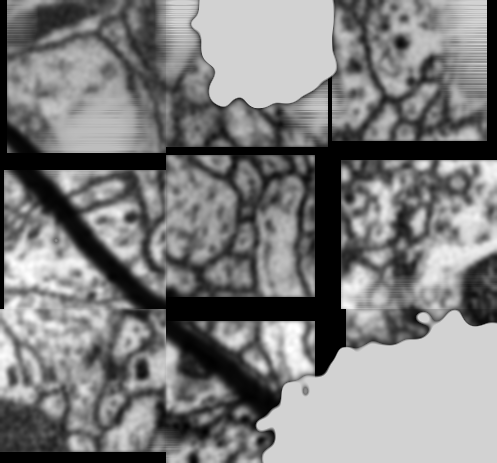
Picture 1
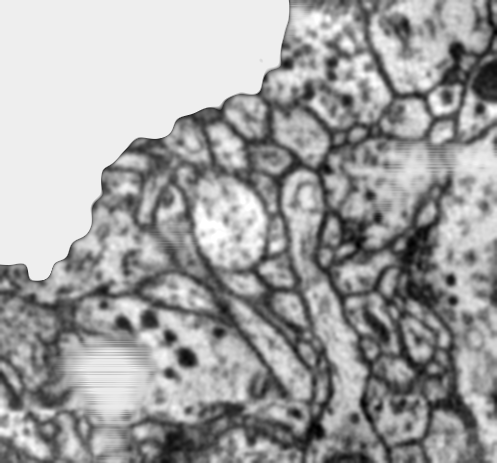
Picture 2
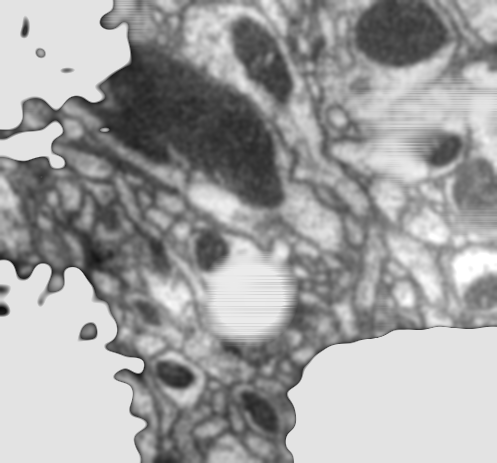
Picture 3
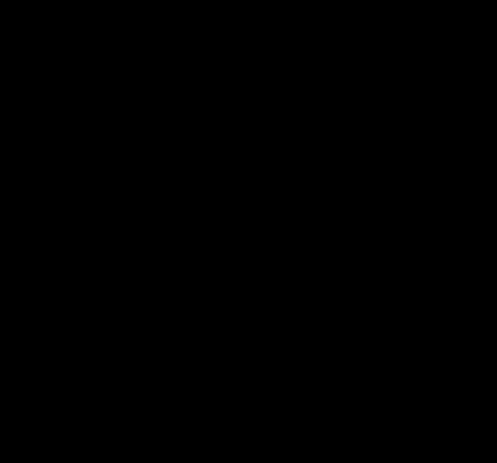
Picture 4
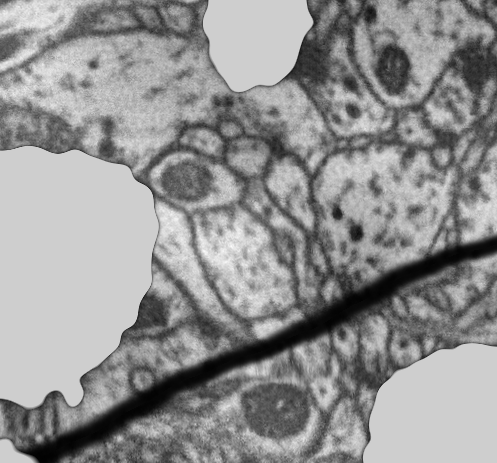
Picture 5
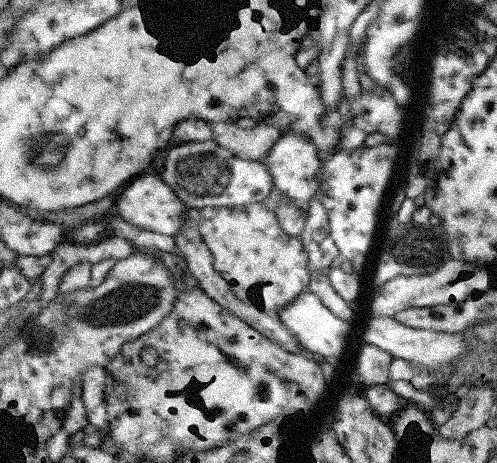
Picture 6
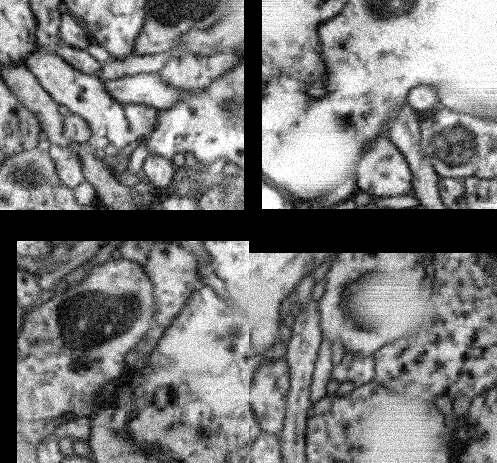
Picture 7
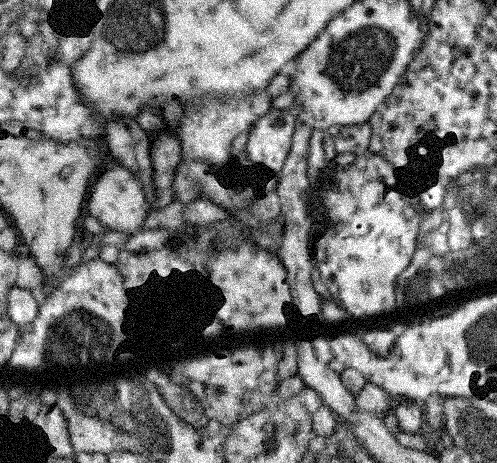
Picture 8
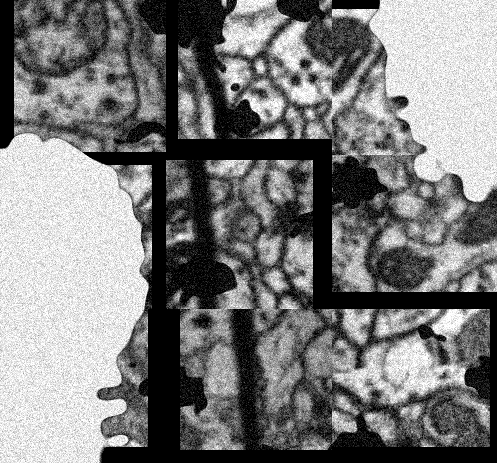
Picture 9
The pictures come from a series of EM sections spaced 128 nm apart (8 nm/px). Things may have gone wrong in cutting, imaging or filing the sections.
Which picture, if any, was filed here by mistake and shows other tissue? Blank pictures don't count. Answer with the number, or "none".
3

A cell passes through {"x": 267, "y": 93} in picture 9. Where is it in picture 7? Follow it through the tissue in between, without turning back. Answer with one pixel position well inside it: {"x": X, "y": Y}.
{"x": 268, "y": 393}

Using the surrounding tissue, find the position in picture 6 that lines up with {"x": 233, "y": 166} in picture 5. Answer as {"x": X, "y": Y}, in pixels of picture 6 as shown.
{"x": 245, "y": 161}

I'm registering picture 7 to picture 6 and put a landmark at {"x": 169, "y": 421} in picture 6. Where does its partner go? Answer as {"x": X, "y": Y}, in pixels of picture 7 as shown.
{"x": 171, "y": 425}

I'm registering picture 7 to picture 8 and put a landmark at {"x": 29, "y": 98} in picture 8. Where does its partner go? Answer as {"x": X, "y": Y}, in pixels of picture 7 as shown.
{"x": 290, "y": 63}

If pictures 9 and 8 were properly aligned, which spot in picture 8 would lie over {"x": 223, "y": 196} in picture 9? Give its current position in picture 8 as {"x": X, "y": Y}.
{"x": 269, "y": 205}

